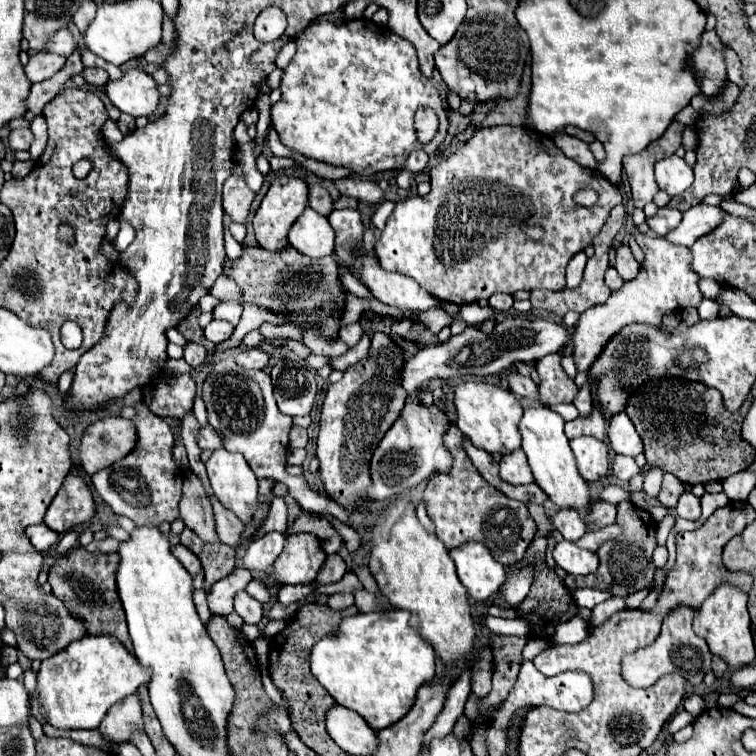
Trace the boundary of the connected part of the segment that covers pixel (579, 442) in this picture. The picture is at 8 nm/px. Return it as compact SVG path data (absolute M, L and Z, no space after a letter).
M581 436L571 442L571 450L577 458L577 470L587 482L595 482L607 476L609 470L609 446L605 440L593 436Z

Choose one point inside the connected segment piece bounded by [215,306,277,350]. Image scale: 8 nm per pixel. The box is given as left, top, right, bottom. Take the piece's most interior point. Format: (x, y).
(252, 317)

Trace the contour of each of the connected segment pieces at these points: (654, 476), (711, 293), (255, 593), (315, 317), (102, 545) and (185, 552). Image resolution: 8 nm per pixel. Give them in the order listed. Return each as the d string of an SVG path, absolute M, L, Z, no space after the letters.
M657 466L645 472L645 492L647 492L647 496L651 496L651 498L657 496L657 492L661 488L661 478L663 478L663 470L657 468Z
M699 278L699 290L705 298L717 298L717 292L719 292L719 284L715 280L709 280L709 278Z
M251 580L251 582L249 582L249 586L247 586L245 590L247 590L255 600L263 600L263 604L271 598L267 584L263 584L261 580Z
M243 246L243 254L235 262L225 258L223 270L241 288L243 302L287 316L291 326L303 326L301 342L313 354L341 356L349 350L349 346L339 338L347 292L339 280L337 262L333 258L313 260L291 246L279 252L269 252L259 246Z
M103 538L103 540L93 540L87 550L89 552L115 552L117 550L117 540L115 538Z
M177 544L173 548L173 556L185 566L185 570L193 576L193 586L195 588L203 588L203 568L201 568L201 562L199 558L189 550L185 548L183 544Z

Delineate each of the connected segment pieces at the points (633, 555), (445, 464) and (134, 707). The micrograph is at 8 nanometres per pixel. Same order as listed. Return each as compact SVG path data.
M621 502L617 508L617 526L621 528L619 538L601 544L601 548L597 550L597 556L601 562L597 572L587 576L577 576L575 588L609 588L615 596L625 596L647 586L655 570L655 566L651 564L651 554L657 548L655 520L647 510L641 510L637 506L633 508L631 502Z
M407 402L397 422L387 430L377 450L373 452L373 458L369 464L371 486L367 488L367 496L373 502L391 500L393 496L407 492L419 482L423 482L425 478L429 478L433 472L449 470L453 460L449 452L443 448L445 428L449 428L449 418L437 406L427 408L423 404Z
M137 694L127 696L121 704L115 704L107 712L105 720L101 722L99 732L103 734L103 738L125 742L125 740L129 740L129 734L131 734L133 726L143 728L141 706L139 706L139 700L137 700Z

